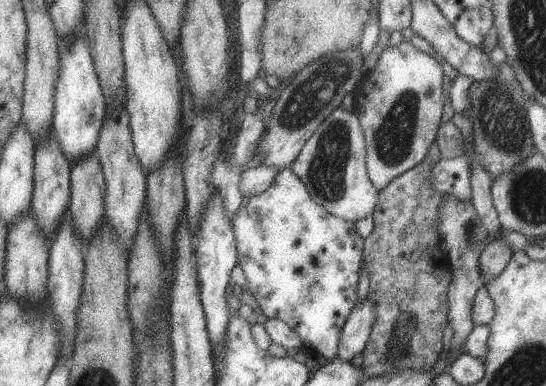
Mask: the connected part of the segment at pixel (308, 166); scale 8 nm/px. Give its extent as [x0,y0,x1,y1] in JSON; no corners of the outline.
[289,104,379,223]

